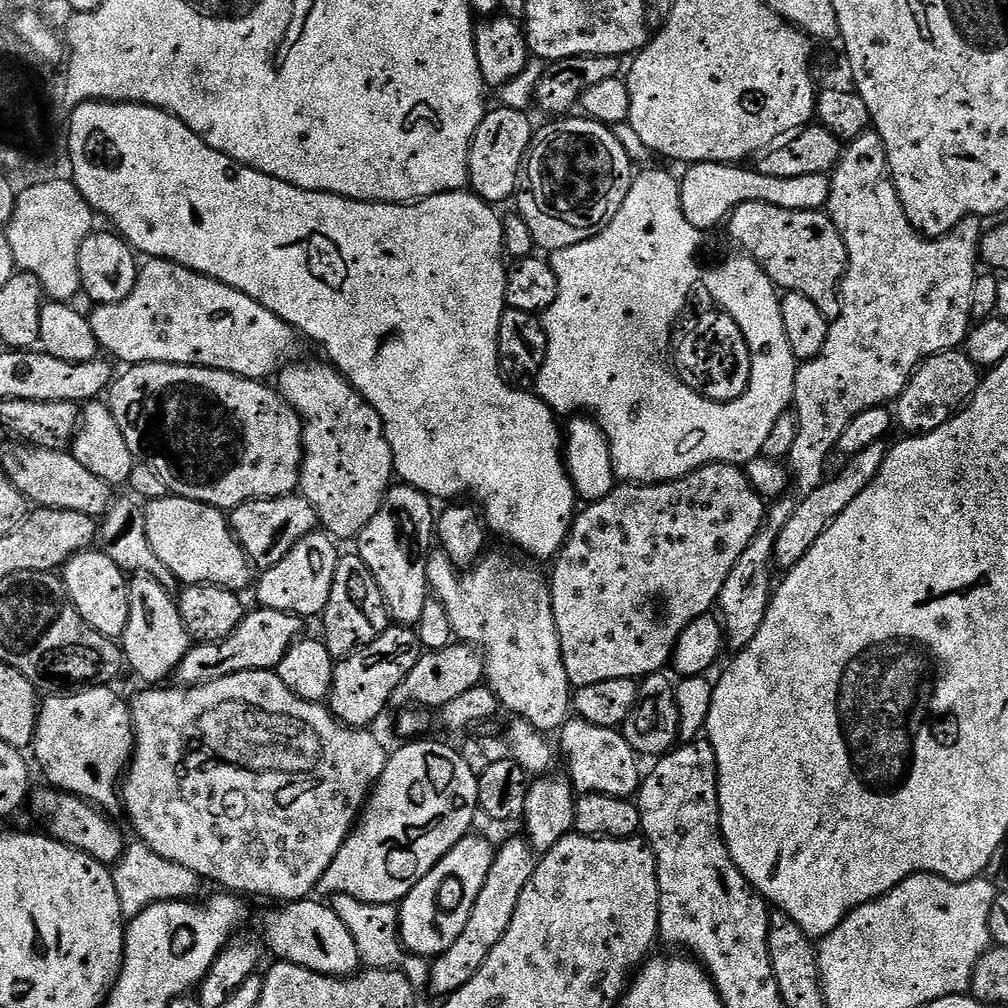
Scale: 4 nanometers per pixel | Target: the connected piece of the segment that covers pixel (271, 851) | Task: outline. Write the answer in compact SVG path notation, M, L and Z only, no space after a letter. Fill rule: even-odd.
M272 670L266 672L239 672L238 674L230 674L226 678L218 678L214 682L206 682L205 684L175 686L176 688L164 687L168 686L149 687L147 690L144 690L148 692L140 692L136 697L131 697L130 700L132 725L136 731L136 748L132 751L132 763L128 765L126 773L126 812L128 808L128 816L132 819L133 826L136 827L136 836L150 850L154 850L156 854L160 854L162 858L169 859L172 864L177 864L178 866L185 867L186 870L193 871L194 874L203 877L205 881L210 882L210 880L213 880L214 883L221 884L224 887L221 889L227 890L229 893L245 894L244 892L249 892L252 896L273 896L274 899L280 900L276 902L295 902L311 897L317 891L322 874L326 874L330 862L334 862L334 858L338 854L342 842L346 842L349 832L352 831L352 825L356 823L374 785L378 782L378 778L388 761L390 755L389 749L384 749L383 742L372 733L372 730L349 728L348 725L341 724L323 703L311 704L302 698L298 698L290 690L286 690L286 682L282 682L282 678L278 678L275 671Z

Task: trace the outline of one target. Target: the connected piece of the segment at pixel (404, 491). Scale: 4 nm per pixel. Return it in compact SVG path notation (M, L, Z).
M397 483L388 489L378 514L370 518L358 537L358 554L362 562L370 566L370 574L374 574L378 590L382 590L391 619L400 626L419 624L422 609L430 599L428 557L434 551L438 519L437 513L432 513L432 504L433 501L416 488Z

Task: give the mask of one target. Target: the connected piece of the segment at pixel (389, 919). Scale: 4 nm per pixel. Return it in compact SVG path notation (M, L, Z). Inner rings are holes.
M350 894L331 897L330 906L342 918L346 930L350 930L350 938L354 938L354 946L358 946L361 961L368 968L394 968L402 970L417 990L428 988L428 979L432 973L432 965L425 957L416 956L406 951L400 941L400 910L394 904L367 904L358 898L350 898Z

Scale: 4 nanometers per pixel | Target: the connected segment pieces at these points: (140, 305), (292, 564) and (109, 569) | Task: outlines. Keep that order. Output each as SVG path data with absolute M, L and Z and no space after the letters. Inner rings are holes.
M152 258L147 263L139 269L136 285L128 297L120 302L93 307L88 316L94 338L105 353L109 352L107 355L113 361L121 360L124 366L192 364L196 368L213 368L261 382L267 381L267 376L275 377L279 373L287 361L284 359L292 348L294 337L294 329L285 320L279 320L266 310L266 306L254 302L254 298L242 294L237 288L226 286L173 260Z
M320 530L302 538L298 546L294 546L294 550L290 550L290 554L282 558L282 562L259 573L254 584L257 600L255 603L262 608L289 612L301 618L319 617L334 586L334 570L340 561L336 547L338 547L337 541Z
M89 550L71 556L62 569L62 579L68 597L87 624L103 636L123 637L126 622L130 618L130 580L103 550Z

